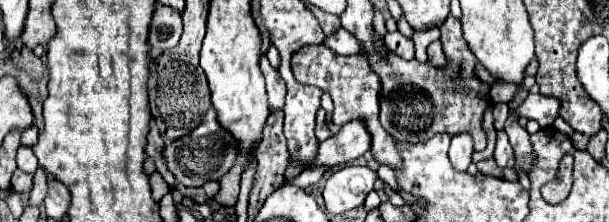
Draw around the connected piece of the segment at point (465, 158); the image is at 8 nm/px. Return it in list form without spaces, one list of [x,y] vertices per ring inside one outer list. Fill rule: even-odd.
[[[458,134],[452,138],[450,142],[450,150],[448,150],[448,158],[452,162],[452,166],[460,172],[464,172],[470,162],[472,162],[472,138],[470,134]]]

